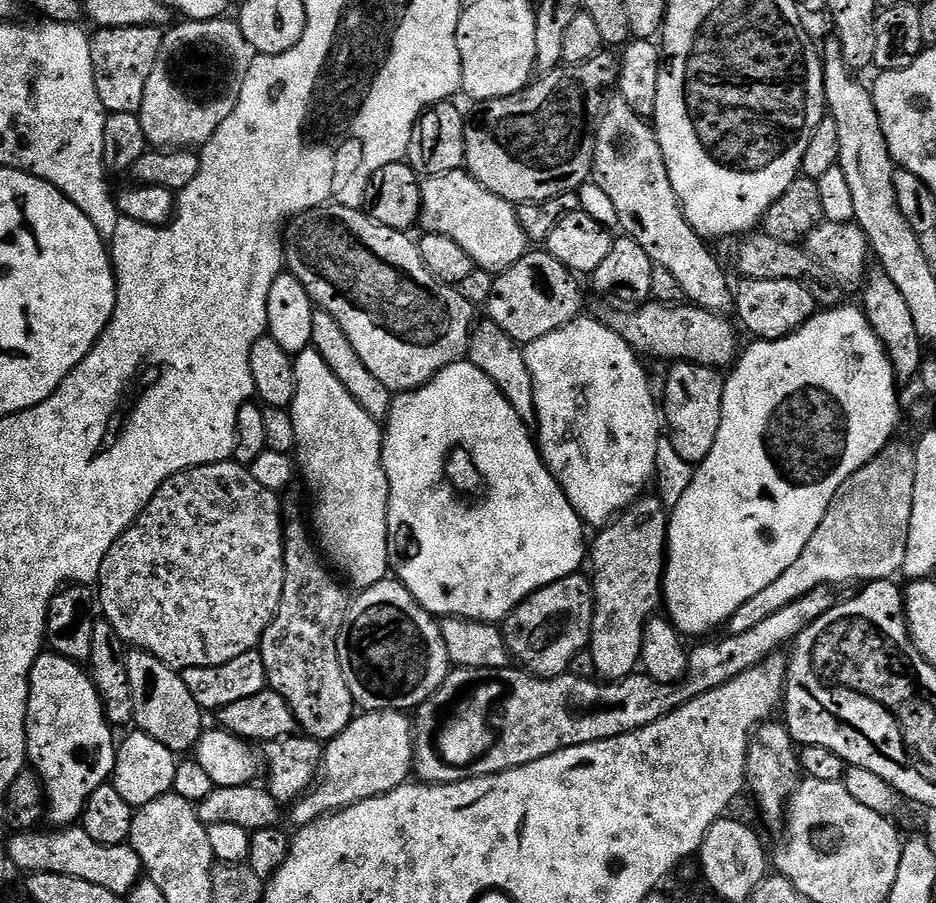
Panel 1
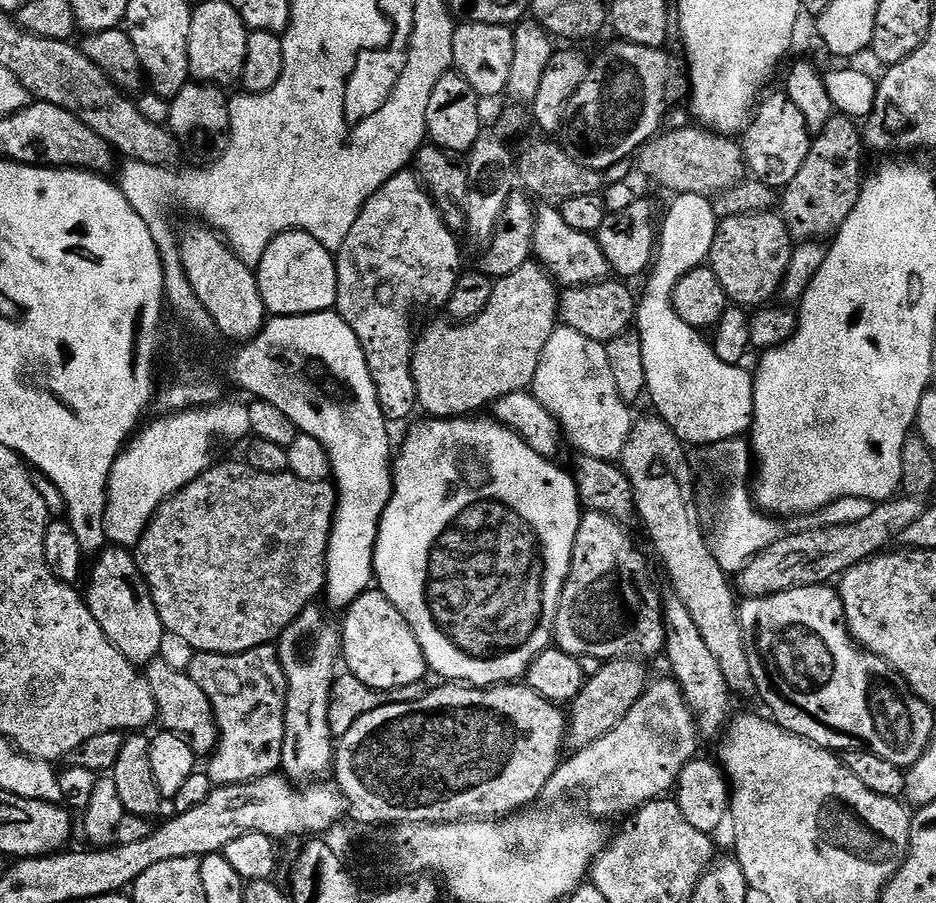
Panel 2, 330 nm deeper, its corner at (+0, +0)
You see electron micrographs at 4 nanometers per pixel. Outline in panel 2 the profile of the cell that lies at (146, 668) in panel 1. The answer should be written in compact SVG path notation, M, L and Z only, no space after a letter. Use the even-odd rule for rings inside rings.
M108 546L95 557L96 565L87 573L86 599L94 622L102 626L102 634L132 664L147 666L161 655L166 641L162 618L154 606L154 598L136 565L135 555L123 547Z

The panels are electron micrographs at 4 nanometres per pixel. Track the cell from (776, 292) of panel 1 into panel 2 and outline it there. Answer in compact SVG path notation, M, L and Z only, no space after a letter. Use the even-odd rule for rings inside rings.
M775 211L726 216L717 223L714 246L710 250L707 263L714 270L714 274L718 274L718 282L722 282L722 290L726 290L733 305L756 310L777 299L786 274L786 266L790 266L793 247L794 241L792 235L788 233L786 222L783 216Z

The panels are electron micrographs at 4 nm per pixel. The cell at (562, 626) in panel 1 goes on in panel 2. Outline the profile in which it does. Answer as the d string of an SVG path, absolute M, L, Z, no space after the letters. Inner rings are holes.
M585 511L581 515L570 562L570 574L562 586L552 631L555 647L566 654L575 657L589 655L605 662L621 658L659 657L664 651L665 601L662 596L660 600L660 592L652 581L652 572L644 565L644 556L640 553L635 538L624 527L621 521L601 512Z

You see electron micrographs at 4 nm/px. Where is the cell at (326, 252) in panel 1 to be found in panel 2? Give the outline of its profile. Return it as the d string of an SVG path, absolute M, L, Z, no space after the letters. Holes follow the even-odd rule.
M529 262L526 266L521 266L519 270L514 270L514 274L506 274L506 278L496 280L492 285L492 297L486 306L486 310L482 310L482 314L476 320L467 322L443 322L444 324L432 324L424 333L417 335L414 340L412 350L412 373L414 374L414 386L418 390L418 398L416 399L419 411L425 417L435 418L438 420L450 420L453 418L468 418L479 408L495 405L496 401L501 400L506 394L514 394L515 392L523 392L531 389L536 371L540 365L542 354L546 350L546 342L550 342L550 334L554 334L554 330L558 326L560 320L560 292L555 280L549 276L548 271L544 269L543 264L539 262Z

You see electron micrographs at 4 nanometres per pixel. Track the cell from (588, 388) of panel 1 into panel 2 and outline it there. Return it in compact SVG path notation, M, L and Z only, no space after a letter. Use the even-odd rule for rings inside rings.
M557 326L554 334L550 334L550 342L546 342L546 350L540 359L536 377L531 391L550 410L555 420L560 421L563 435L577 449L581 456L602 458L613 462L619 461L622 450L632 433L634 423L633 409L618 394L618 386L614 386L614 374L610 374L610 362L606 362L604 345L594 342L586 334L578 334L578 330Z

